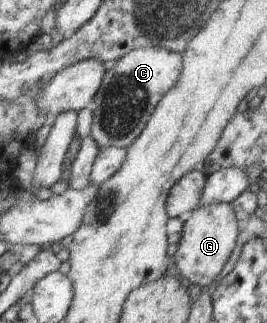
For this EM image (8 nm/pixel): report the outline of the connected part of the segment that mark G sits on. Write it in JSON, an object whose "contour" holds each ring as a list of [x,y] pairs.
{"contour":[[[229,203],[213,204],[194,209],[190,218],[187,218],[186,222],[183,223],[178,250],[173,256],[176,270],[180,272],[180,276],[186,278],[189,284],[201,288],[212,284],[230,258],[230,254],[236,246],[236,238],[238,238],[240,228]]]}

